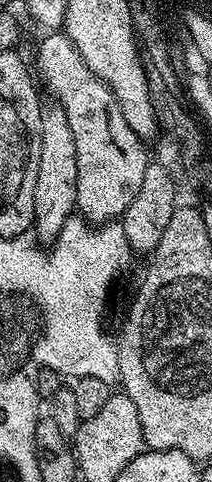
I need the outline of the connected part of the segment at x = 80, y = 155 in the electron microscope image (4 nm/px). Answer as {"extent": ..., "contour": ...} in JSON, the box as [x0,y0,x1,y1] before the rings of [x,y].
{"extent":[36,32,150,224],"contour":[[[48,32],[45,33],[44,36],[45,38],[40,42],[40,52],[36,56],[38,60],[36,66],[40,69],[40,74],[44,77],[44,82],[48,85],[49,92],[53,94],[51,97],[65,110],[66,118],[70,122],[70,129],[74,136],[74,145],[77,149],[78,180],[76,205],[80,210],[84,209],[84,211],[82,211],[83,217],[92,224],[103,224],[119,219],[126,212],[130,200],[134,200],[134,196],[138,196],[138,188],[142,188],[142,180],[144,179],[144,173],[146,172],[146,168],[150,161],[150,154],[148,155],[147,152],[140,147],[143,146],[141,139],[136,137],[136,134],[131,130],[130,125],[127,124],[124,115],[120,111],[119,104],[116,102],[115,98],[113,98],[112,91],[108,89],[108,85],[92,74],[90,68],[83,62],[82,56],[79,55],[78,48],[74,46],[67,35],[64,32]]]}

